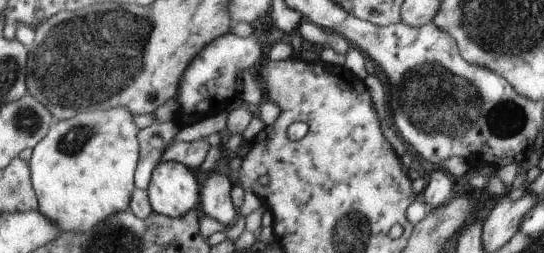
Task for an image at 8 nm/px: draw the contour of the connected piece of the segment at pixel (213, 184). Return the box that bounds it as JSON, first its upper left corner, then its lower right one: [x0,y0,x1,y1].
[199,172,238,228]

